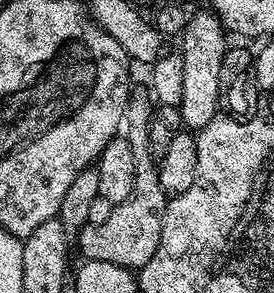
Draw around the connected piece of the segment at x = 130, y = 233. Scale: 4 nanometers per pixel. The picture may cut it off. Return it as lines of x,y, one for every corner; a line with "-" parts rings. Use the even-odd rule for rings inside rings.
130,92
129,102
125,108
123,136
131,143
131,151
135,155
135,187
123,203
113,207
110,217
98,225
85,225
75,238
75,249
87,261
99,263
115,263
124,269
140,271
155,255
159,247
159,239
163,235
163,215
165,214
166,195
163,183
159,183
157,161
151,155
147,143
149,125
155,120
154,102
150,94

